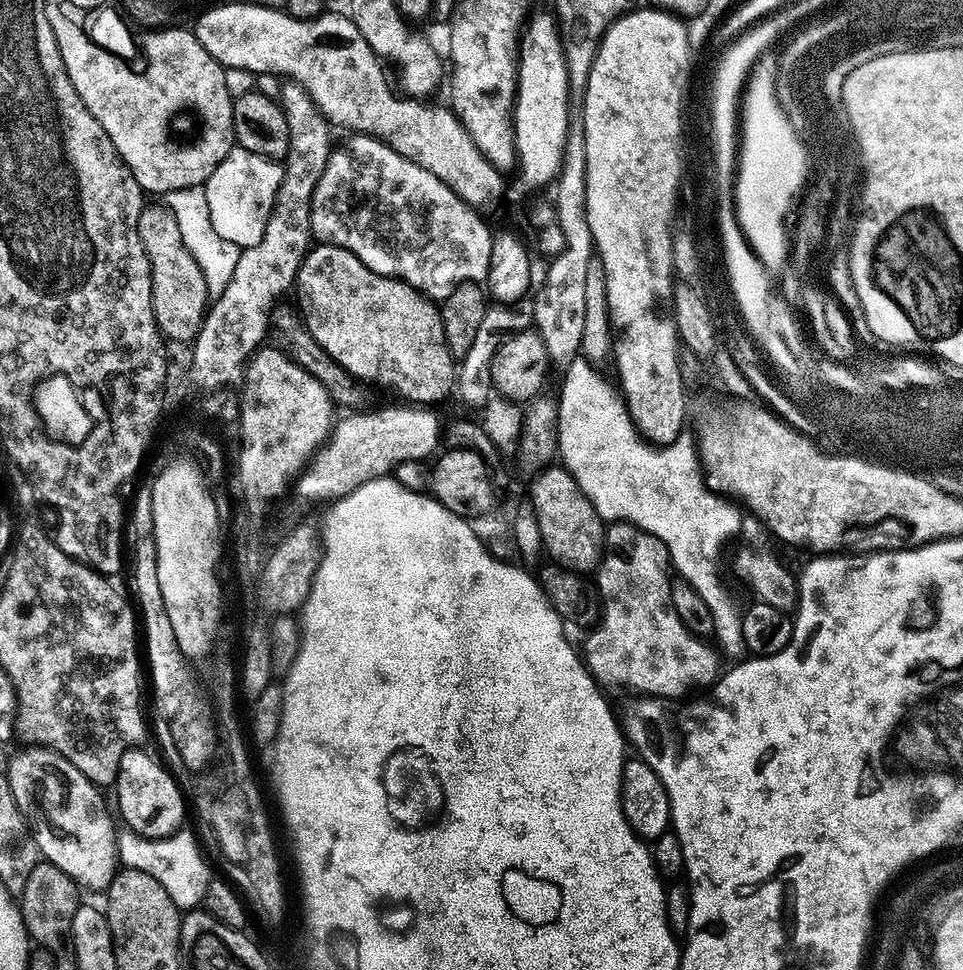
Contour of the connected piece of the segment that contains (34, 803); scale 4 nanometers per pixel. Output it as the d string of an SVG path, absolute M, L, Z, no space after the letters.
M35 746L29 747L27 750L20 750L24 752L20 752L17 754L17 756L13 755L11 759L8 761L8 781L10 782L10 790L14 794L14 802L18 802L18 806L20 807L20 813L24 815L25 818L27 818L30 821L30 827L32 829L32 835L36 838L36 845L40 847L40 855L43 857L47 863L53 864L54 866L58 866L58 870L62 870L68 877L72 880L75 880L77 885L81 889L87 890L87 888L100 888L100 890L107 890L108 887L112 884L112 880L116 877L116 873L118 871L118 828L115 828L114 825L112 825L112 816L113 813L110 811L108 813L108 808L106 805L104 805L104 796L99 787L95 784L91 784L86 777L84 777L79 770L73 766L70 762L66 762L66 758L62 758L57 752L52 752L49 748L38 748Z

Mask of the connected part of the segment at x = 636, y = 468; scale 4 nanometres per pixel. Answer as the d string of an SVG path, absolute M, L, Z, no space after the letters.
M577 358L563 369L564 381L560 384L556 410L556 443L562 466L574 478L574 482L578 482L582 494L590 498L601 520L638 526L654 534L654 538L668 547L675 575L692 586L709 607L718 648L720 643L719 651L724 651L729 656L729 661L739 662L745 659L748 652L742 638L742 612L739 607L736 609L731 594L720 581L716 559L720 556L720 547L739 530L741 509L731 499L710 491L708 483L704 481L704 470L700 466L695 439L691 435L681 434L677 440L663 446L648 443L634 426L617 385L613 381L611 384L596 368L599 367L593 361Z

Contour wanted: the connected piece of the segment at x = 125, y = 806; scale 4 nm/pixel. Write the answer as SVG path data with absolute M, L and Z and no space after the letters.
M137 746L135 748L128 748L126 750L126 754L122 754L122 762L118 766L118 774L116 775L116 783L114 785L114 791L116 791L116 808L115 811L118 813L120 811L120 816L122 819L124 819L124 825L123 827L127 829L129 832L137 832L140 836L144 836L148 840L166 840L168 836L172 836L178 831L181 831L182 825L180 824L184 820L184 802L186 806L186 796L185 793L182 791L180 793L180 788L178 785L178 780L176 776L172 774L171 771L163 763L161 765L158 761L155 760L154 757L151 756L148 752L143 752L145 749L143 747Z

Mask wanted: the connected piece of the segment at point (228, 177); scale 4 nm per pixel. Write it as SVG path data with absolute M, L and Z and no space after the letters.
M239 146L232 147L202 186L206 206L210 206L210 223L214 225L214 231L242 250L262 242L283 173L283 163L262 158L262 154L250 154L250 150Z

